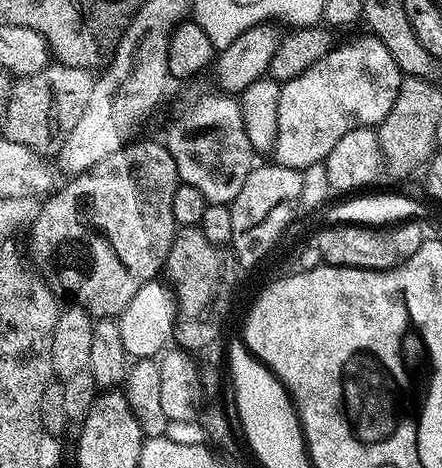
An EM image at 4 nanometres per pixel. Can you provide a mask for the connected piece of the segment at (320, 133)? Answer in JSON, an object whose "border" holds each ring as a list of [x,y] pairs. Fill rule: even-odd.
{"border":[[[364,33],[361,39],[352,39],[349,43],[333,46],[326,57],[318,60],[313,67],[306,69],[298,77],[280,88],[278,101],[278,137],[274,148],[275,162],[283,167],[293,167],[298,172],[315,163],[323,163],[324,159],[346,137],[346,133],[355,127],[375,128],[390,113],[394,101],[400,92],[402,76],[394,57],[390,57],[390,49],[382,45],[376,36]]]}

